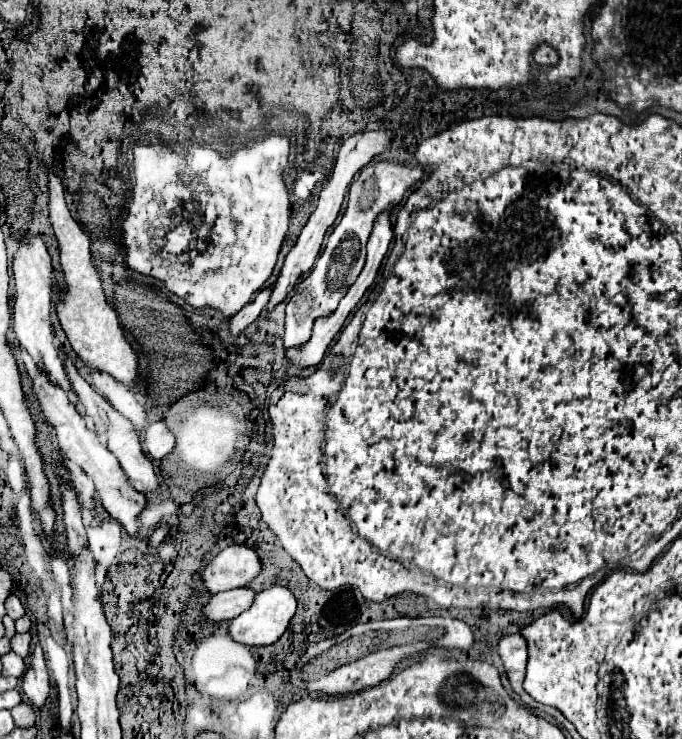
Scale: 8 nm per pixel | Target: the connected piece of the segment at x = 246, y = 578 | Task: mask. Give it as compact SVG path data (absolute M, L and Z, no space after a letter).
M227 546L201 572L201 582L207 592L223 592L241 588L257 576L257 554L247 546Z

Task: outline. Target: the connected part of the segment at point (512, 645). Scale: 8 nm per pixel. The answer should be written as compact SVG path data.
M509 634L503 636L497 644L497 652L503 660L507 678L511 682L511 688L517 694L523 694L523 674L525 674L525 664L527 664L527 644L521 634Z

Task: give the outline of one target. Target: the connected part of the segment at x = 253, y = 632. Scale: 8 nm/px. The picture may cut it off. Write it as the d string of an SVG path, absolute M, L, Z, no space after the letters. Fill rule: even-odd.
M271 586L267 590L257 592L255 598L253 598L253 604L245 612L241 612L233 620L229 620L229 634L231 634L231 638L235 642L245 644L245 646L267 646L267 644L273 644L287 630L289 620L293 618L295 610L297 610L295 596L283 586Z

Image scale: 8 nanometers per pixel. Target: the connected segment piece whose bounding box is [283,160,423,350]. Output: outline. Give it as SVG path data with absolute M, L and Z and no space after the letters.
M381 160L375 164L367 164L359 170L357 180L351 182L349 188L349 206L345 210L343 220L335 226L331 232L325 250L317 258L313 270L309 276L301 278L295 286L295 292L291 294L287 302L287 316L285 316L285 336L283 336L283 348L301 348L309 336L313 322L317 318L329 316L339 300L345 296L349 286L357 280L365 264L365 244L369 240L373 220L377 218L377 212L383 212L391 204L397 204L403 200L405 190L409 190L415 182L423 178L423 170L419 166L411 166L397 160Z

